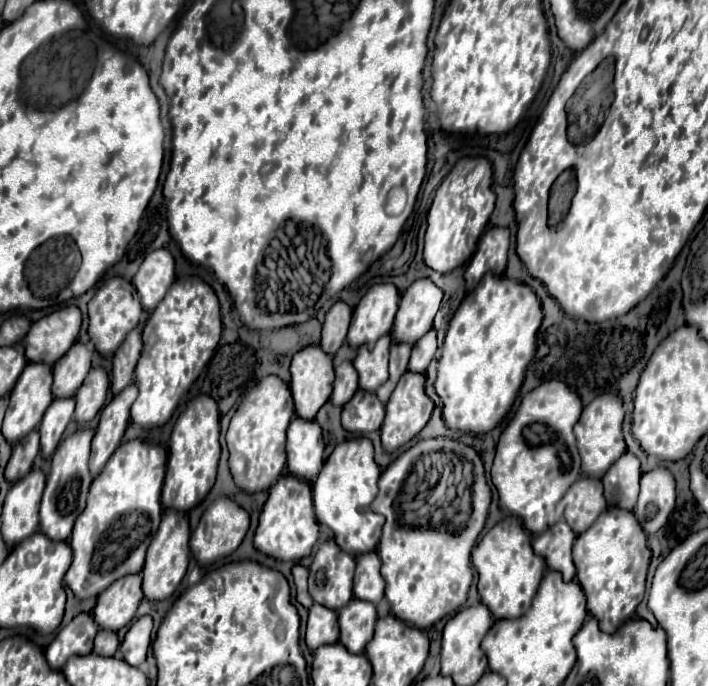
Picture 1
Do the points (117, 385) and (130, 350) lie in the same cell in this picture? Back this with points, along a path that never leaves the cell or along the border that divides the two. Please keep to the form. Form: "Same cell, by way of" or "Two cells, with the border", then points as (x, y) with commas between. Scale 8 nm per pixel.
Same cell, by way of (128, 368)

